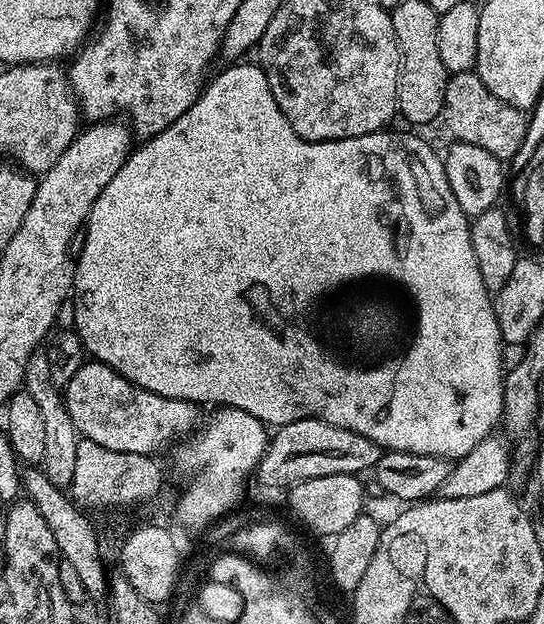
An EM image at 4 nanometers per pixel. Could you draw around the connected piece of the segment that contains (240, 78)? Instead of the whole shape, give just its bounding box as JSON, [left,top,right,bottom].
[71,63,506,459]

